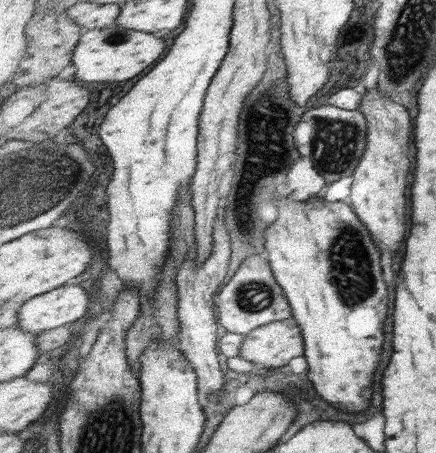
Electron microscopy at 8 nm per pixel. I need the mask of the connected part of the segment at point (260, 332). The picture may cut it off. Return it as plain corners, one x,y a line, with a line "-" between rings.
294,315
278,320
251,332
244,343
240,357
257,367
273,368
289,365
294,357
304,356
303,330

